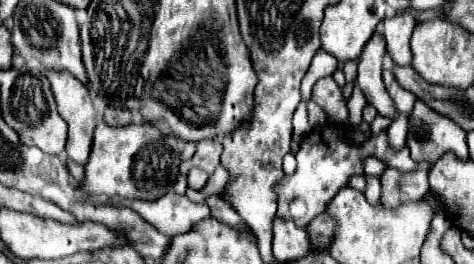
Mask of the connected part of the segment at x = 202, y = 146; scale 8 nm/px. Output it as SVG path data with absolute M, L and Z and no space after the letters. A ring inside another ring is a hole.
M200 140L196 144L194 156L180 164L180 172L186 174L192 166L198 166L208 174L212 174L214 168L220 164L220 154L222 154L222 144L218 140Z

